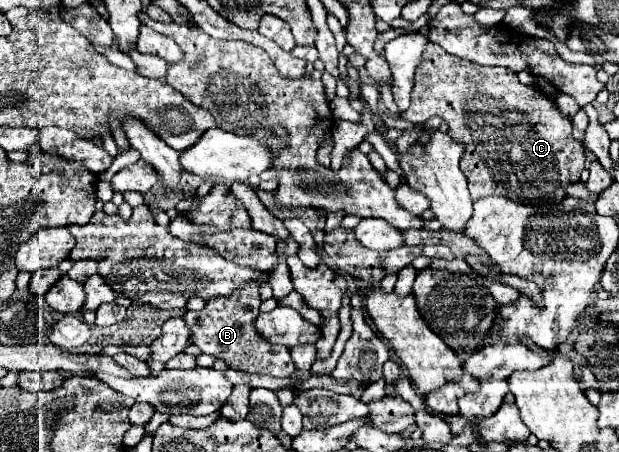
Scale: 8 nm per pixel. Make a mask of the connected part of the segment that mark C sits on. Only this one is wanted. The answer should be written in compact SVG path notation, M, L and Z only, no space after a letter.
M428 43L422 61L416 67L412 103L402 117L410 123L424 123L434 115L442 117L448 123L448 135L464 145L460 167L468 177L474 201L488 195L502 195L524 205L560 203L566 197L566 187L580 181L586 155L584 147L572 137L570 119L564 117L556 103L540 93L538 87L520 83L516 73L506 67L482 67L446 53L440 45Z

